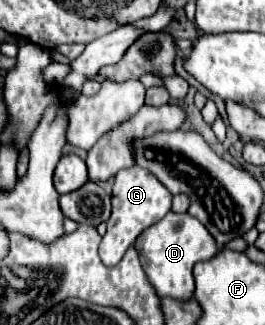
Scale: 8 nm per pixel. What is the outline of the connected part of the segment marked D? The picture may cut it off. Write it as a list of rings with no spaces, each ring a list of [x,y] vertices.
[[[169,212],[163,220],[143,230],[141,236],[135,240],[135,248],[141,256],[141,266],[147,274],[147,280],[151,282],[155,292],[159,296],[177,300],[189,300],[195,292],[193,266],[197,262],[211,260],[219,252],[213,236],[199,220],[195,220],[189,214],[175,214],[175,212]]]

